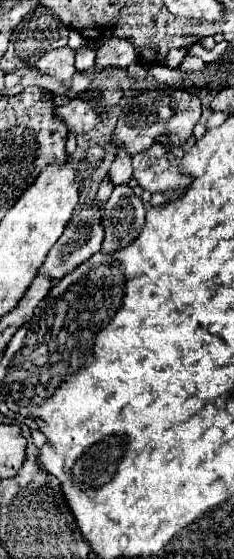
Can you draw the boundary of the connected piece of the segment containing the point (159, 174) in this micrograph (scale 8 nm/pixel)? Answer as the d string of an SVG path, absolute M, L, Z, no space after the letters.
M159 142L149 150L133 156L133 178L143 190L151 194L173 192L191 184L191 178L179 174L179 158L175 158Z

